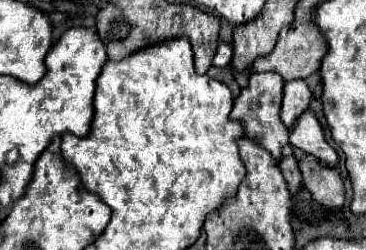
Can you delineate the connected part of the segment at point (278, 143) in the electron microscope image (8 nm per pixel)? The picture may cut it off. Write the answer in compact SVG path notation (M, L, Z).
M253 73L249 77L249 85L241 89L239 97L235 99L231 119L237 119L245 125L245 135L261 145L275 161L281 161L281 149L289 143L289 131L279 119L281 99L283 99L283 85L285 81L277 73Z

